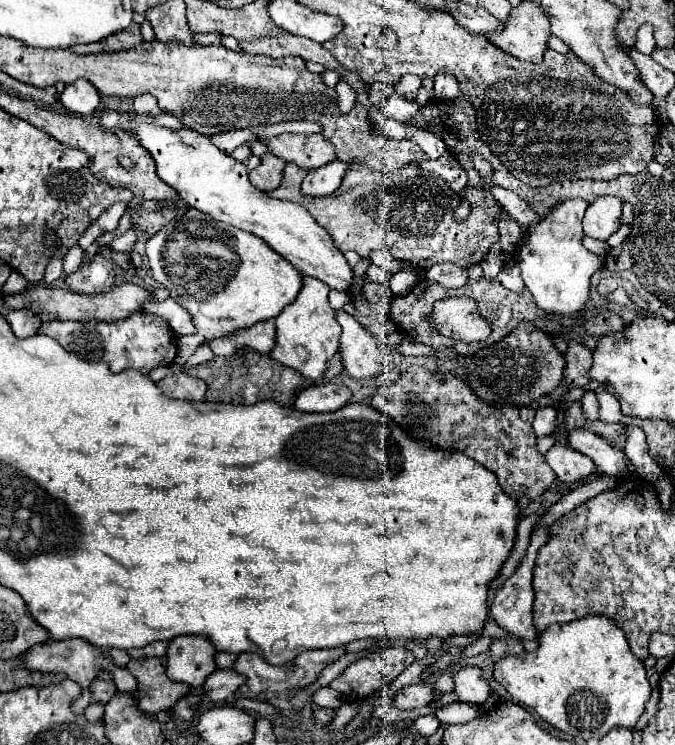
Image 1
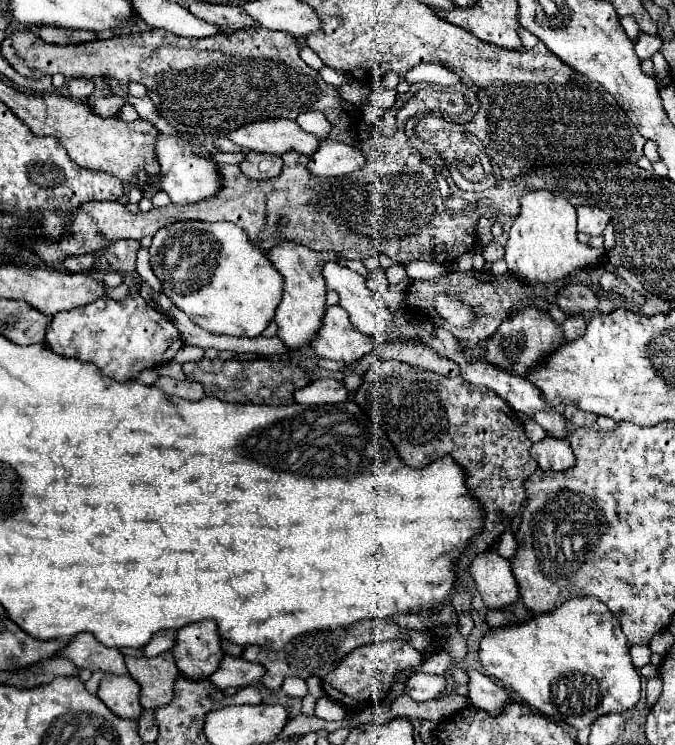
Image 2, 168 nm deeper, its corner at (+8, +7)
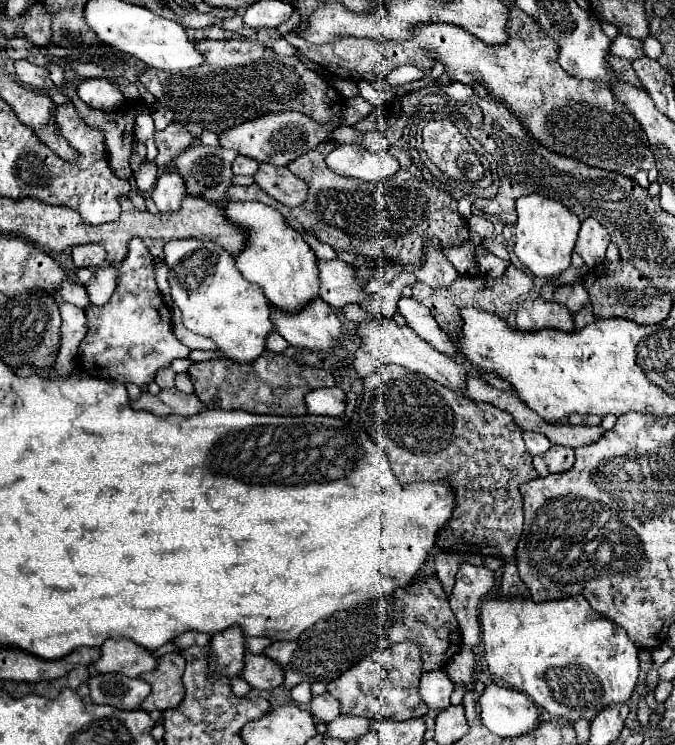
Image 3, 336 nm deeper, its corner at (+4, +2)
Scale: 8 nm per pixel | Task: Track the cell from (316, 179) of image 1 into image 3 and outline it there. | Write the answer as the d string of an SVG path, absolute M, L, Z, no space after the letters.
M338 145L326 165L342 177L358 177L364 181L384 181L398 171L398 161L386 151L368 151L360 145Z

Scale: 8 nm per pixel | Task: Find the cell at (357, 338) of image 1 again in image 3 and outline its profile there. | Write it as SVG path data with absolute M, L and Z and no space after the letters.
M314 299L300 313L284 315L282 311L272 309L272 319L278 333L294 347L326 351L342 341L340 319L322 299Z

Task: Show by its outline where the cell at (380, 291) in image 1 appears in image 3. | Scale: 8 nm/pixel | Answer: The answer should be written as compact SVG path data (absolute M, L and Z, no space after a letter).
M304 233L302 237L308 241L308 245L312 247L312 251L316 253L316 257L318 257L320 261L334 261L334 259L336 259L336 251L334 251L330 245L320 243L314 235L308 235L308 233Z

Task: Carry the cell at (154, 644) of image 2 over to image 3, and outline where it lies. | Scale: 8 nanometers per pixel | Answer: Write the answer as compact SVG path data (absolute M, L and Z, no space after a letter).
M188 631L188 633L182 633L178 639L174 639L174 645L184 651L186 647L190 645L206 645L210 641L210 635L206 633L198 633L198 631Z

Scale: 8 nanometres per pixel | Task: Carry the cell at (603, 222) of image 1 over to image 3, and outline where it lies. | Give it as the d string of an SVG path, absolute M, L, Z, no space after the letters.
M592 217L582 221L574 251L582 255L582 259L588 267L594 267L604 261L604 253L606 253L608 245L610 245L610 235L604 225L600 225Z

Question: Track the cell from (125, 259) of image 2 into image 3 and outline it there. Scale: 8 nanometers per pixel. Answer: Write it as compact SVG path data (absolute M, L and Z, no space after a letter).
M132 239L130 241L130 251L126 259L118 267L118 289L110 297L108 303L104 305L88 305L86 309L86 319L88 319L88 333L82 339L78 347L78 369L84 375L92 377L102 377L102 379L112 379L118 383L136 383L138 387L150 385L154 381L154 375L162 367L170 367L174 359L186 357L186 345L182 345L170 327L170 309L166 307L156 281L154 281L154 269L152 269L152 259L150 251L146 251L146 245L142 239Z

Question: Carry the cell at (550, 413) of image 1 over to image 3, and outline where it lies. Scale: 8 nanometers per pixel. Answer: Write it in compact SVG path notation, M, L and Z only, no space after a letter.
M524 431L524 443L532 455L542 455L552 445L550 439L546 439L544 435L540 435L536 431Z

